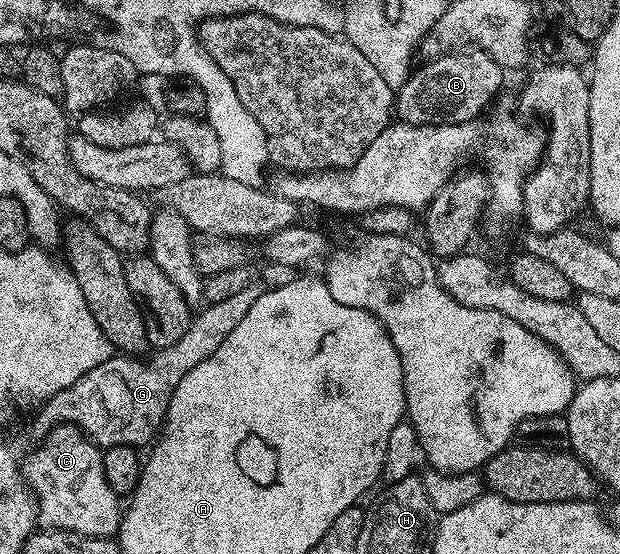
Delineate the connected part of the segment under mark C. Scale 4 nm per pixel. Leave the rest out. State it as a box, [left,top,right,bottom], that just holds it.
[22,424,123,538]

